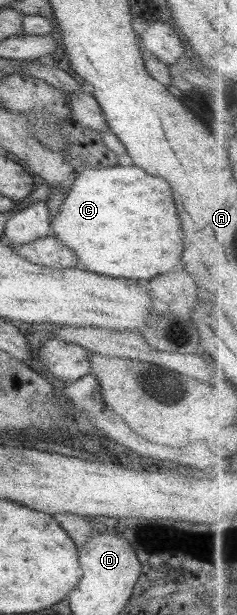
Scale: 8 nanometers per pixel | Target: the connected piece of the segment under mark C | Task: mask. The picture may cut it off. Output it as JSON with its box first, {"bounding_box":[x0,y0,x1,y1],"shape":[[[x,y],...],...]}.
{"bounding_box":[53,166,183,279],"shape":[[[120,166],[80,173],[53,221],[53,236],[75,251],[85,269],[127,279],[153,279],[181,263],[183,229],[171,187],[143,168]]]}

